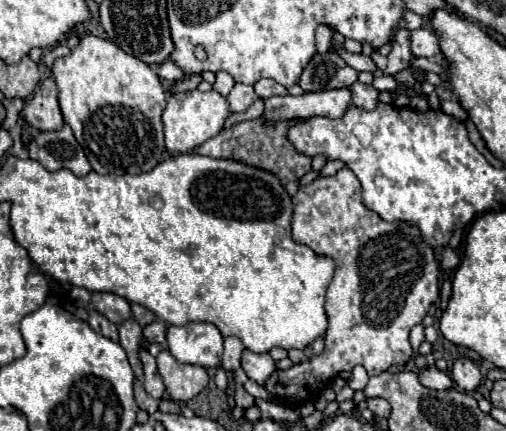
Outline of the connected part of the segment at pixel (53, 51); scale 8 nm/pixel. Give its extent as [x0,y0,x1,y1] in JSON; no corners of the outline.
[41,43,70,68]

